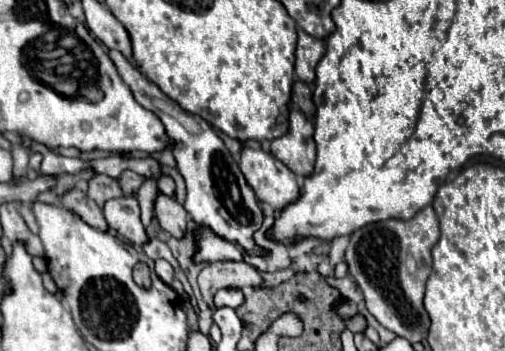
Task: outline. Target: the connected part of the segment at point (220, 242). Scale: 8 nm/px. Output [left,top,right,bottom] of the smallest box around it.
[192,227,242,263]

